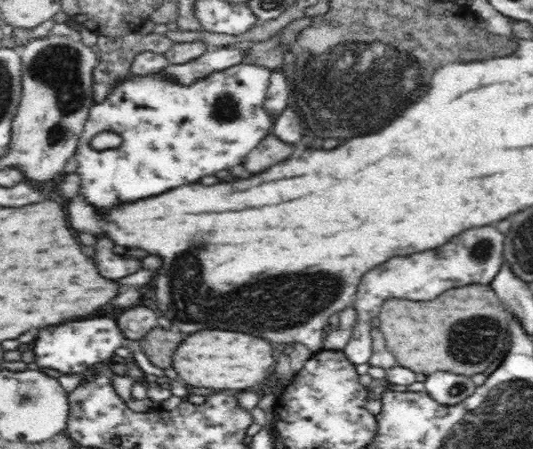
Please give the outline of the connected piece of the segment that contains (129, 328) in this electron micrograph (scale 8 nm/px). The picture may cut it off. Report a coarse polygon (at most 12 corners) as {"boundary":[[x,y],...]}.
{"boundary":[[149,307],[121,311],[117,321],[124,339],[141,340],[158,326]]}

